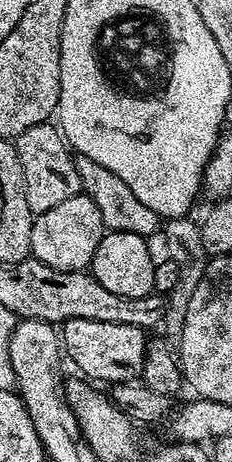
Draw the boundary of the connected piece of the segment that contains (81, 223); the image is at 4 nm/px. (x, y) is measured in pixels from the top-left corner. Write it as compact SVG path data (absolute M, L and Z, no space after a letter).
M84 194L59 202L59 206L40 213L33 223L37 225L37 232L31 230L31 254L57 271L86 271L92 265L95 250L99 250L99 242L107 231L99 206Z

